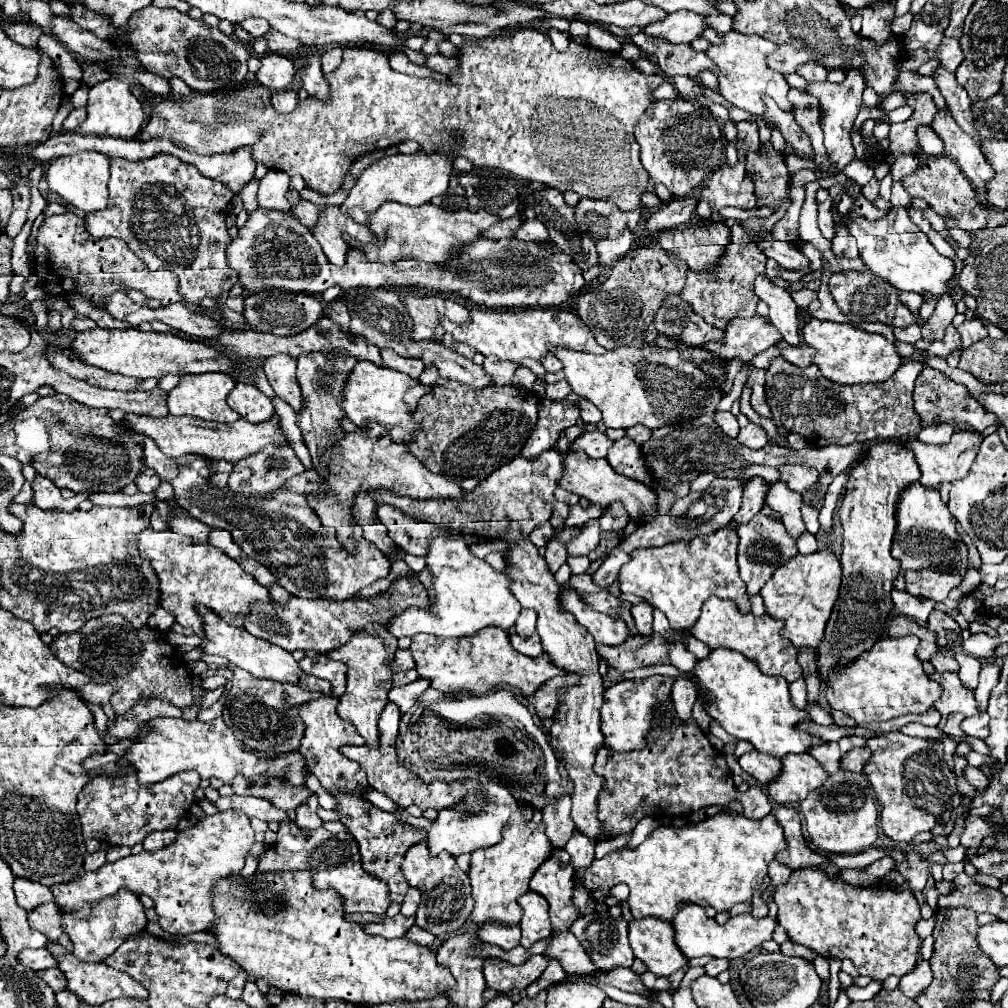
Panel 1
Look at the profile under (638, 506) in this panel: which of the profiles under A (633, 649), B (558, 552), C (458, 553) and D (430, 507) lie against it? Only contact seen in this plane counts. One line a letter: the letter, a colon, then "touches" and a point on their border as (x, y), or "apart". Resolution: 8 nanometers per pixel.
A: apart
B: apart
C: apart
D: touches (562, 470)

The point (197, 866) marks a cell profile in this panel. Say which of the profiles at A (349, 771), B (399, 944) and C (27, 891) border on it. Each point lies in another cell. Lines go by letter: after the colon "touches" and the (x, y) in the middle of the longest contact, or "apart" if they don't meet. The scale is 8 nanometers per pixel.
A: apart
B: touches (211, 898)
C: touches (52, 893)

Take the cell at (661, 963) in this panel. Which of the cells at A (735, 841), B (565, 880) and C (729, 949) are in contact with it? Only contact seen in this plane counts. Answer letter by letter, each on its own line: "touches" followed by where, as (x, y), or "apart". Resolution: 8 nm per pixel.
A: touches (655, 916)
B: apart
C: touches (676, 943)

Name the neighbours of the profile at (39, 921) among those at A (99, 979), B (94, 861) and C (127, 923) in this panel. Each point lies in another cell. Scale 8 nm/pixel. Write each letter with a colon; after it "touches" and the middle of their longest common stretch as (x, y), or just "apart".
A: touches (61, 946)
B: apart
C: touches (64, 930)

